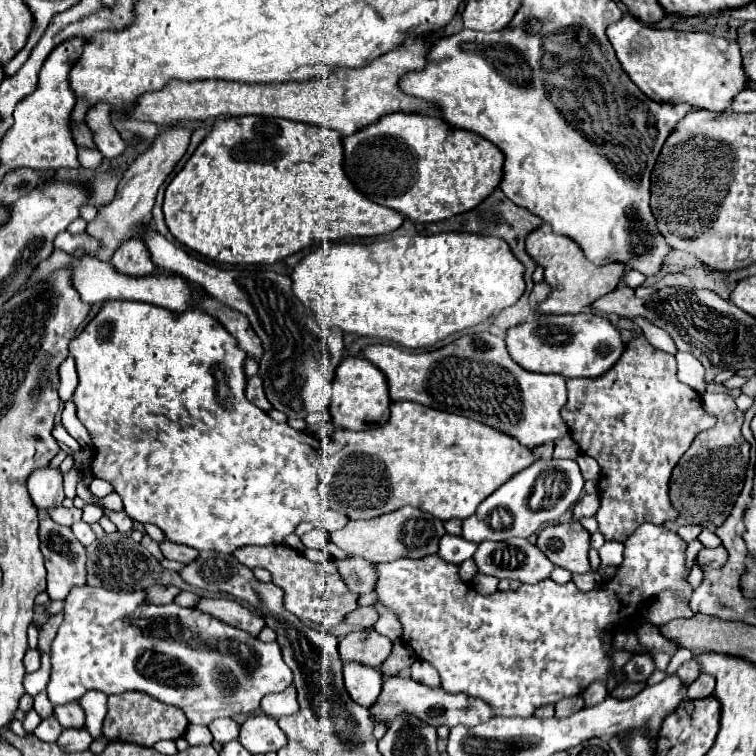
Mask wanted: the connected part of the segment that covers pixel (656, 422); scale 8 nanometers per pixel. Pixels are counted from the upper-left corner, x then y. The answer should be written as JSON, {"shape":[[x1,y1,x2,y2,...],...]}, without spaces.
{"shape":[[639,335,625,345,623,355,607,373,595,379,567,379,567,391,569,399,561,409,561,415,581,451,597,459,601,467,601,507,595,519,599,521,599,531,605,535,605,539,623,541,635,527,639,527,639,523,665,523,677,519,679,513,673,509,667,495,671,469,689,449,697,433,711,429,715,419,703,411,701,395,677,379,675,357,655,349,645,335]]}

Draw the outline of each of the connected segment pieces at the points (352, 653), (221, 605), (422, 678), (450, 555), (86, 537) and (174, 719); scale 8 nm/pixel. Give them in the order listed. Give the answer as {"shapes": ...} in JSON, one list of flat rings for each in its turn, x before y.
{"shapes":[[[375,629,353,631,339,641,339,655,345,661,359,661,369,667,381,667,391,653,391,641]],[[199,599,197,609,227,623,237,629,243,629,251,635,259,635,259,631,265,627,265,619,245,609,241,603,233,599]],[[417,659,411,667,411,677,423,685,429,685,429,687,441,687,441,681,439,681,439,673,425,661]],[[445,533,441,537,441,547,439,547,439,555,443,559,447,559,449,563,463,563,465,559,473,557,475,551,477,551,477,543,471,543,463,537,455,537,455,535,449,535]],[[81,521,81,523,75,523,71,529,73,529,75,537,77,537,85,547,95,541,95,533,93,533,93,529,91,529,87,523,83,523,83,521]],[[127,691,119,695,109,695,109,711,103,721,103,735,109,741,127,741,127,743,137,743,143,747,153,747,157,741,163,739,179,739,187,731,187,717,179,707,167,705,163,701,153,699,147,693,139,691]]]}

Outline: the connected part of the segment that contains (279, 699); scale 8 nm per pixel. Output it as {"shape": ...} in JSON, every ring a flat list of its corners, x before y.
{"shape":[[287,687,281,693,269,693,261,701,261,711,269,717,283,717,283,715,293,715,299,709,297,705,297,691,295,687]]}

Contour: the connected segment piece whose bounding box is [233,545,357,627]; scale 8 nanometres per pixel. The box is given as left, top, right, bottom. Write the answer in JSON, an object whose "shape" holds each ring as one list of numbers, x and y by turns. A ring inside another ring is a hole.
{"shape":[[271,545,241,547,241,549,235,549,233,557,249,569,257,569,257,567,267,569,273,575,273,583,285,591,283,607,287,611,291,611,293,615,297,615,299,619,309,619,323,627,333,627,333,625,341,623,349,611,357,609,357,595,345,587,333,561,313,563,313,561,305,559,299,551,295,551,287,545,283,545,283,547,271,547]]}

